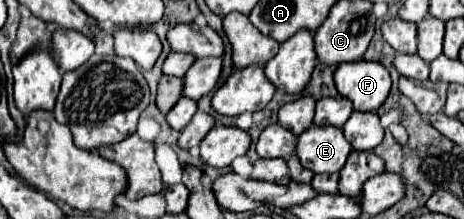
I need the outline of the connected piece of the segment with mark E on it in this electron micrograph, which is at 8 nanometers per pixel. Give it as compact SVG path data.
M312 124L298 136L296 154L300 156L300 162L304 168L316 172L316 174L332 174L342 170L346 164L346 158L352 150L352 144L344 140L344 134L340 128L320 128Z

